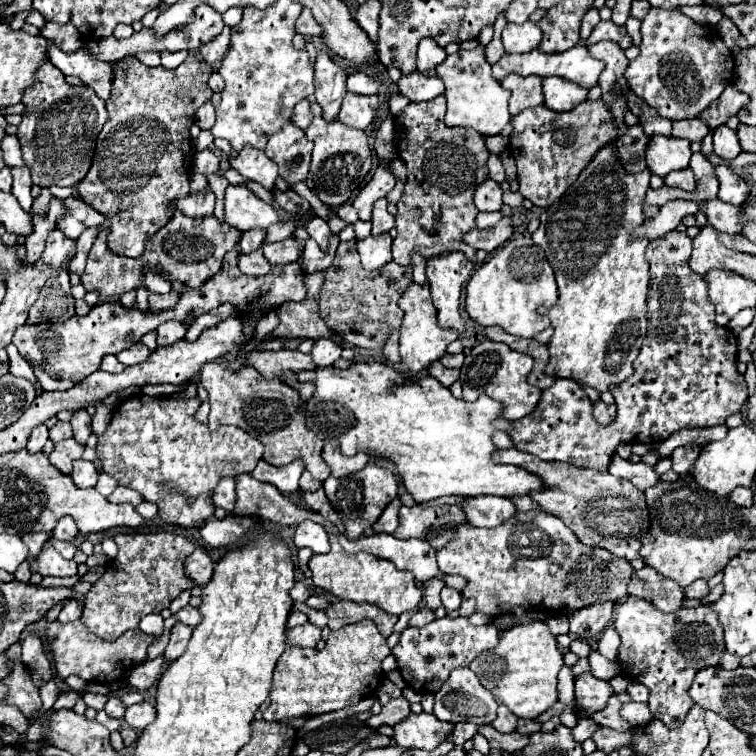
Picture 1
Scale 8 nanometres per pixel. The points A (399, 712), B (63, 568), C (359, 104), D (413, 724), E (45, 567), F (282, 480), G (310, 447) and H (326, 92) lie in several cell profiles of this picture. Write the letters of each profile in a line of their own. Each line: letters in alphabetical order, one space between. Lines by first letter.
A
B E
C
D
F
G
H

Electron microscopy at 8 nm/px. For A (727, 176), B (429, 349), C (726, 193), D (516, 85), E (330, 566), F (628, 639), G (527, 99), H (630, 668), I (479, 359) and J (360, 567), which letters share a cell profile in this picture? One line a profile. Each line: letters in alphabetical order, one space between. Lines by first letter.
A C
B
D G
E J
F H
I

